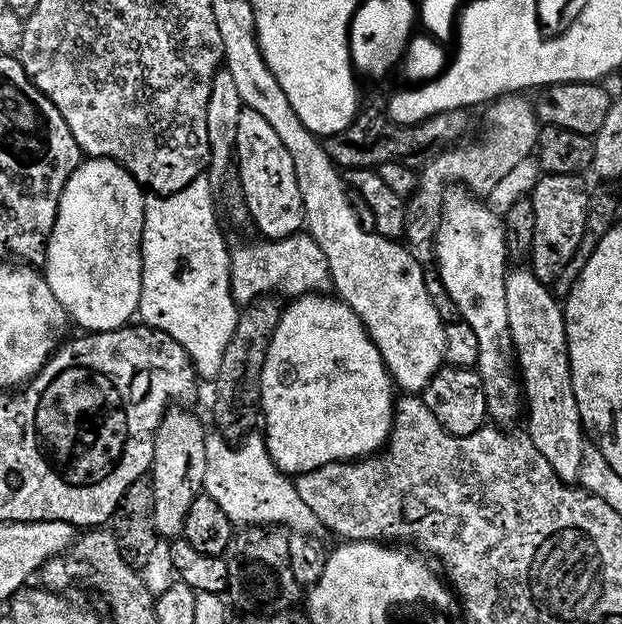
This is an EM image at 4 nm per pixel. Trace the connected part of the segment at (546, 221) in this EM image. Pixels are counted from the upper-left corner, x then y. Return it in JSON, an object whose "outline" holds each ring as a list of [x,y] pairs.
{"outline":[[[545,174],[533,190],[531,197],[535,208],[535,244],[531,255],[531,269],[540,282],[546,284],[557,282],[559,276],[563,276],[567,264],[571,264],[571,260],[575,260],[575,256],[583,244],[583,236],[589,230],[589,199],[591,197],[591,190],[585,187],[585,181],[586,179],[581,176]]]}

